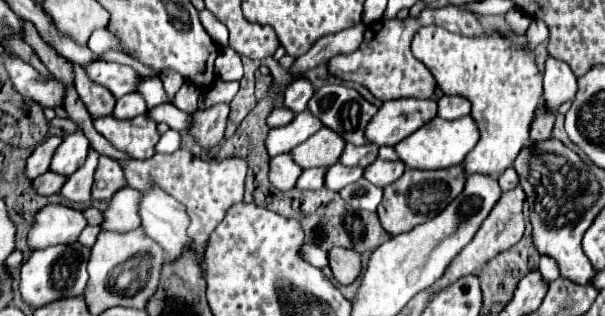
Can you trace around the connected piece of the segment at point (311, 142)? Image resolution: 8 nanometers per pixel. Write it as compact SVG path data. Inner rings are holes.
M322 127L310 139L300 143L292 151L292 157L304 169L330 167L340 159L344 147L346 147L346 143L338 133L332 133L330 129Z

